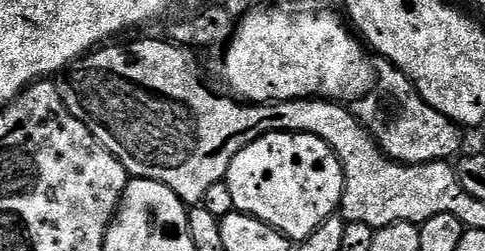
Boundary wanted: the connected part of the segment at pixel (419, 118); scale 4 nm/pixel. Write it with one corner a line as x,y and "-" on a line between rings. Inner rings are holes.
378,59
376,61
375,84
376,87
378,84
383,91
389,92
390,98
393,99
393,108
397,113
388,120
385,116
376,116
375,113
361,108
356,109
355,115
368,128
369,133
372,134
388,159
402,166
412,166
449,162
462,155
461,147
465,144
464,134
466,135
462,125
439,114
439,110
427,106
419,90
415,90
412,82
395,68
390,60

